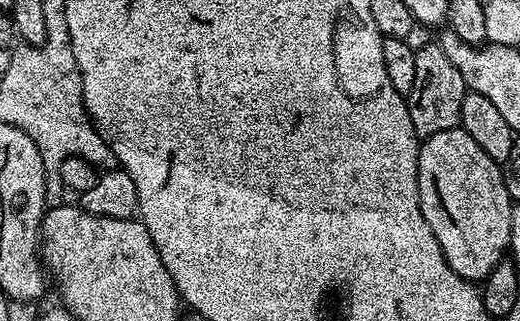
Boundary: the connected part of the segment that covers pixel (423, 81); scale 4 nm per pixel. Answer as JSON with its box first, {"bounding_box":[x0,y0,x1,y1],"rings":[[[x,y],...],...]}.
{"bounding_box":[405,45,468,140],"rings":[[[419,45],[414,55],[416,81],[412,84],[412,92],[405,95],[408,116],[412,116],[412,128],[422,140],[431,138],[436,132],[459,129],[460,104],[464,104],[464,96],[468,93],[464,76],[460,76],[460,72],[456,72],[456,64],[444,56],[441,45]]]}

